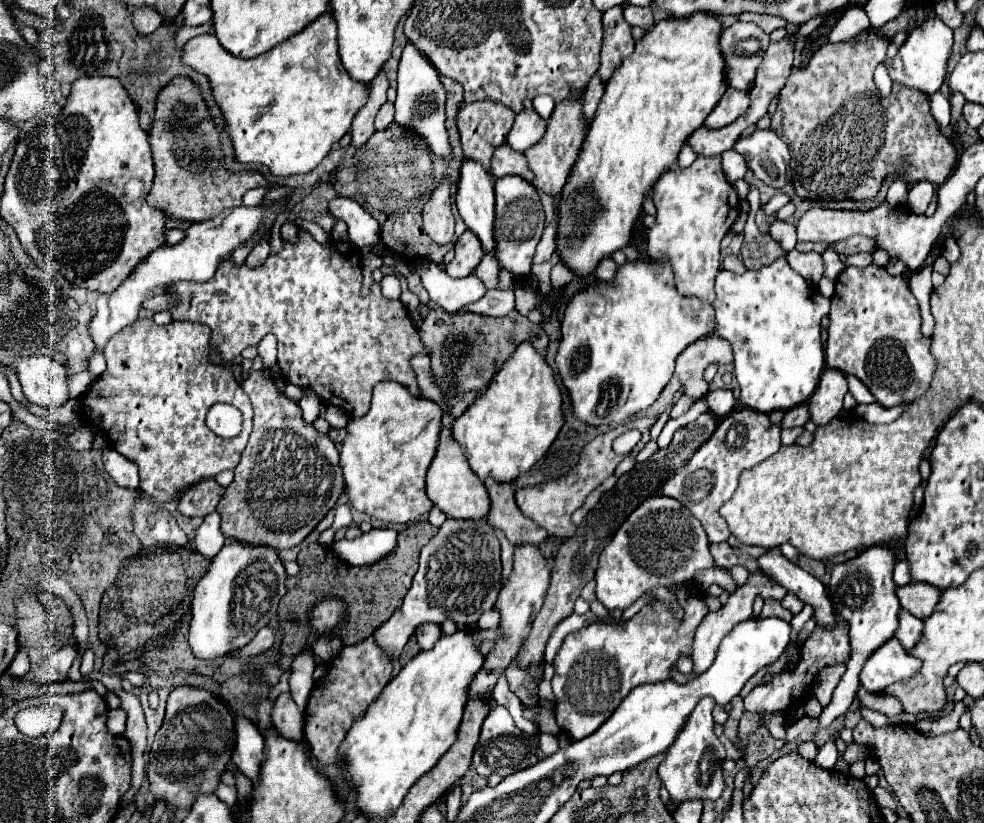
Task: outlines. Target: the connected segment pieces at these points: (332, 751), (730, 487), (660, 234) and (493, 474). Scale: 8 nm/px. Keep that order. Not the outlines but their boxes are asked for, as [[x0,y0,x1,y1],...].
[[305,638,393,766],[661,404,809,542],[649,156,739,304],[451,344,563,482]]

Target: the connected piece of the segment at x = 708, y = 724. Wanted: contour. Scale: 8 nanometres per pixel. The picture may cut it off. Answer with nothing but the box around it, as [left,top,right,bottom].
[659,696,725,804]

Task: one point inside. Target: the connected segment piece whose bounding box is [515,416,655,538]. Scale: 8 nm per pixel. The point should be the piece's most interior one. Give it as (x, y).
(550, 505)

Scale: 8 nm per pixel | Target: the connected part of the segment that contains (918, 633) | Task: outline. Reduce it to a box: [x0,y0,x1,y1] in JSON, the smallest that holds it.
[895,610,923,648]

